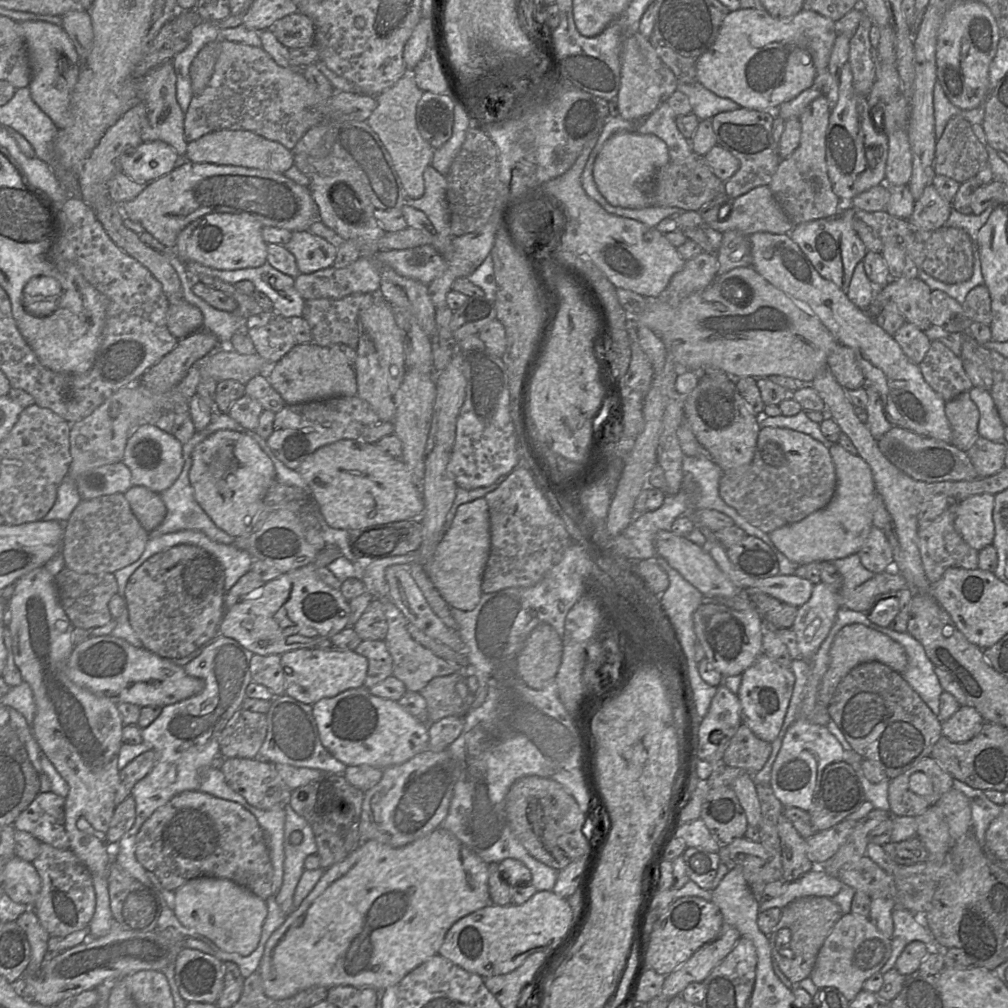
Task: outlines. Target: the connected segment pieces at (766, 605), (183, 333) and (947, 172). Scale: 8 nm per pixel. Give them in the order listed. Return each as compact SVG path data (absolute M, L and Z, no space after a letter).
M761 592L751 595L750 599L767 626L774 629L792 628L798 607Z
M183 298L171 300L166 315L169 332L178 340L202 329L203 314Z
M961 116L952 117L936 142L934 172L962 184L988 166L988 152L972 130L972 124Z

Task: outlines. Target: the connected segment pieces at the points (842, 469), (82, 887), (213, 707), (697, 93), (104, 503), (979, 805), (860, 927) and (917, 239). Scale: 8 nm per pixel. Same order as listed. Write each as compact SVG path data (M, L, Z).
M837 442L829 448L829 453L837 477L836 490L829 504L799 522L769 533L780 552L799 565L814 561L834 561L858 553L873 527L873 501L877 492L869 465L858 454L851 454Z
M41 842L40 853L33 861L41 879L41 889L33 909L51 937L65 937L89 925L95 912L96 894L87 867L70 849L57 849Z
M218 636L218 639L205 647L199 656L184 666L186 674L205 682L204 689L185 700L164 706L158 718L141 729L144 741L157 752L158 762L153 770L132 789L131 796L136 802L135 823L111 850L111 860L117 862L129 875L146 886L149 883L148 871L138 862L135 855L137 833L158 808L176 795L193 790L236 802L256 817L266 834L266 844L273 866L272 895L276 896L282 887L286 819L284 807L261 810L250 805L227 784L221 769L214 767L214 760L220 755L220 734L247 697L246 689L252 682L250 661L253 655L235 639Z
M678 82L677 91L689 98L692 113L700 120L712 119L719 113L740 108L734 101L717 96L698 82L694 84Z
M123 493L81 500L66 521L64 567L80 574L114 573L138 560L148 539L149 532L141 526Z
M953 779L953 788L960 790L970 800L972 812L971 832L982 846L985 841L985 833L990 823L1000 814L1003 805L990 801L984 791L974 789L966 783Z
M844 914L835 923L820 948L809 978L817 988L836 988L851 1002L862 990L864 981L880 971L891 952L891 939L881 933L869 917Z
M841 201L838 217L847 219L866 249L881 253L885 246L901 247L918 269L946 284L967 281L973 274L975 244L960 228L942 226L932 231L922 231L908 220L899 219L885 211L866 212Z

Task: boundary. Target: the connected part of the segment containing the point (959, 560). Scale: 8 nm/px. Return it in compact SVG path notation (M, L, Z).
M951 505L927 527L918 531L918 548L926 576L930 583L941 579L948 568L957 567L967 570L978 568L979 552L970 547L955 529L955 510Z

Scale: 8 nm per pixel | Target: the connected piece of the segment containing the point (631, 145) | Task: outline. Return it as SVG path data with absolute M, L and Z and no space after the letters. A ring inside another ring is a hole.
M619 132L610 137L599 152L593 168L597 189L612 206L641 209L653 204L657 171L668 162L666 143L653 134Z

